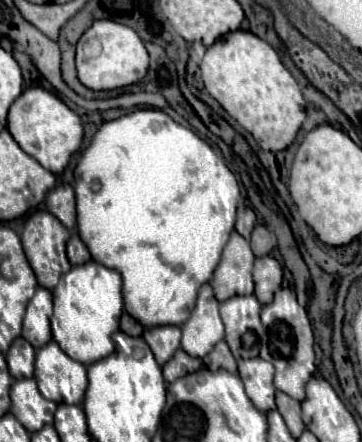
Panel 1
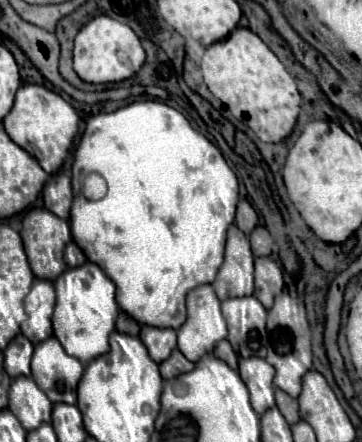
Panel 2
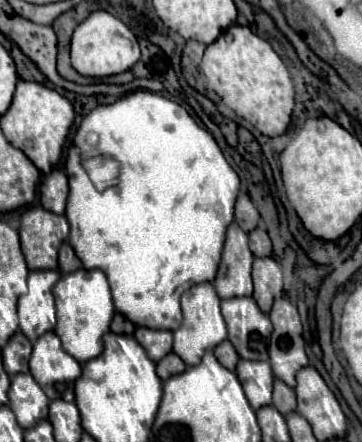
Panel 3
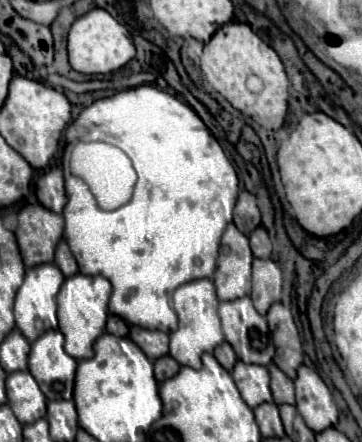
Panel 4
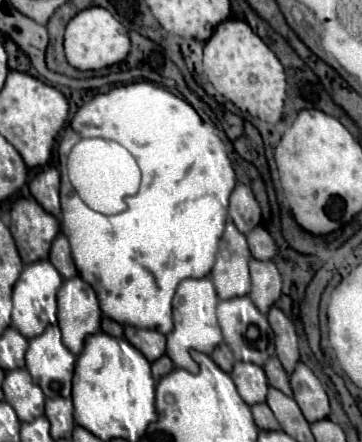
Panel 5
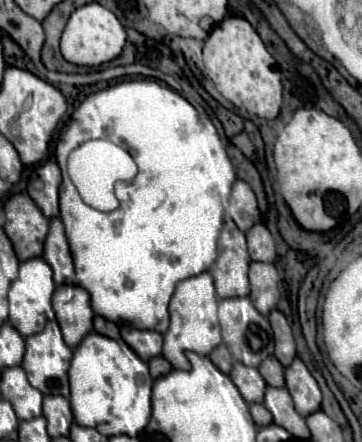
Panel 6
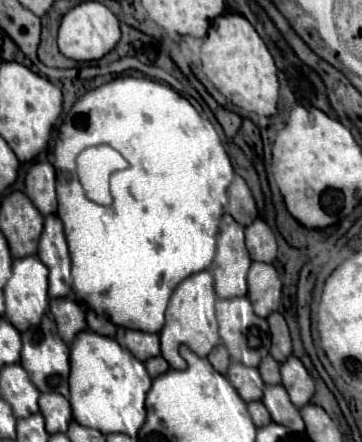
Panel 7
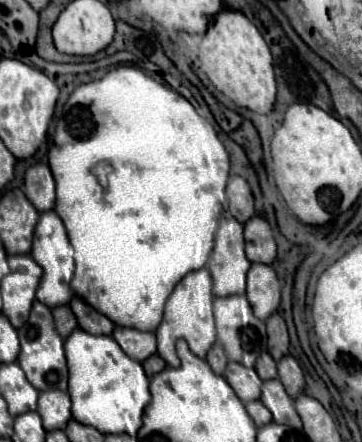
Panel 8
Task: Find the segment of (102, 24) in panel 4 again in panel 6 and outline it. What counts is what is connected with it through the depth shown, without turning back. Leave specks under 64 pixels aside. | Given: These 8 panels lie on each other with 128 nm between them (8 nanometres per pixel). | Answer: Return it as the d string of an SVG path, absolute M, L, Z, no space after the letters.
M92 2L86 6L80 6L72 12L60 42L62 56L76 64L76 66L100 66L104 62L110 62L122 54L122 48L126 44L126 32L120 24L120 20L104 6Z

